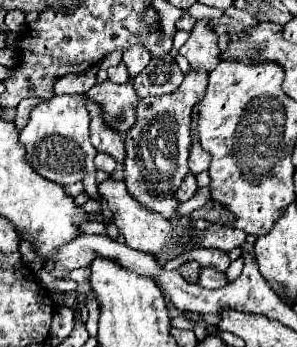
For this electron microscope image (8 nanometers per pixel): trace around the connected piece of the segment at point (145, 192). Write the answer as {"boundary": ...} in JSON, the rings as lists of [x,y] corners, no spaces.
{"boundary":[[[191,68],[181,88],[167,96],[143,98],[137,106],[137,122],[127,130],[123,174],[127,192],[147,210],[161,214],[167,220],[175,220],[181,202],[175,198],[177,188],[183,182],[183,174],[189,172],[187,158],[191,150],[191,112],[193,106],[205,96],[207,72]]]}

